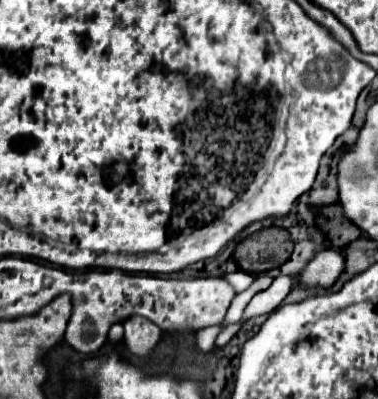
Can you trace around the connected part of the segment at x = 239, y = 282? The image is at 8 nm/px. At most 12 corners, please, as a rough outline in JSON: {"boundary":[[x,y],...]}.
{"boundary":[[233,271],[217,277],[227,281],[237,293],[253,283],[253,275]]}

